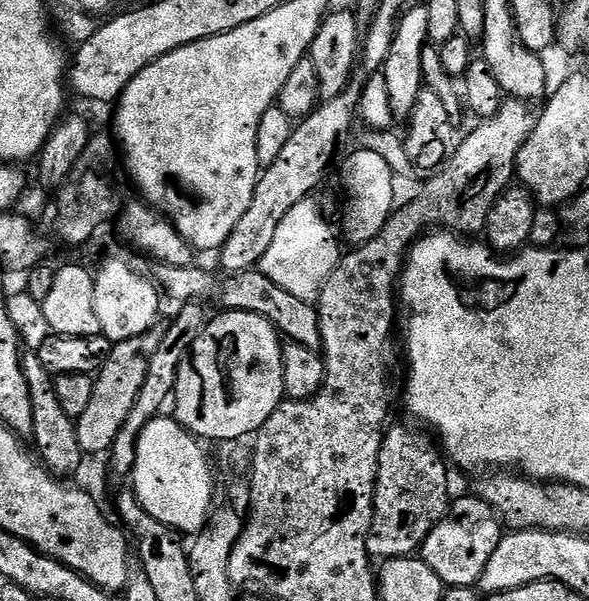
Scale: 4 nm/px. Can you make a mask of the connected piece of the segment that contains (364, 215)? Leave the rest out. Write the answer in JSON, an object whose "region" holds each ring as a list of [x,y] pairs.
{"region":[[[354,149],[338,165],[340,181],[344,184],[344,237],[352,247],[370,243],[386,227],[398,205],[391,163],[376,149]]]}

